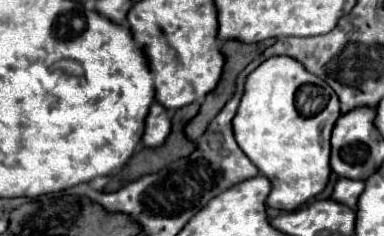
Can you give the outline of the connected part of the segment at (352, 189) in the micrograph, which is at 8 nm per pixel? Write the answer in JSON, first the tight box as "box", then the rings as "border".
{"box":[333,178,365,208],"border":[[[341,178],[337,184],[335,184],[335,190],[333,190],[333,198],[345,206],[351,206],[355,208],[357,206],[357,198],[361,196],[361,192],[365,190],[365,182],[357,182],[357,180],[347,180],[347,178]]]}

